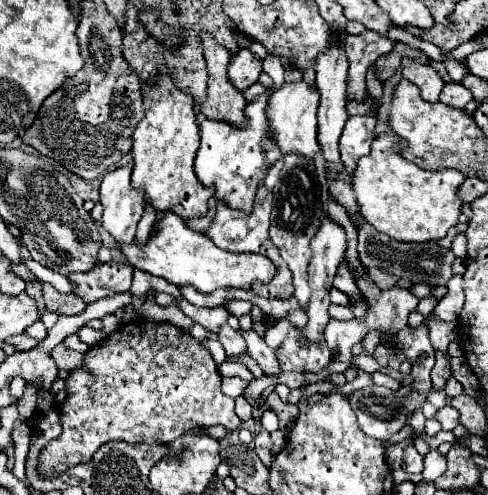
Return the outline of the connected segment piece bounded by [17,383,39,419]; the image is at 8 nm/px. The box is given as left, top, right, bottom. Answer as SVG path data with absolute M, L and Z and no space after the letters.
M31 383L27 385L27 389L25 389L25 393L23 393L23 397L17 401L17 409L19 409L19 413L25 417L25 419L29 419L33 413L35 413L35 401L37 401L37 391L39 389L29 389L31 387Z

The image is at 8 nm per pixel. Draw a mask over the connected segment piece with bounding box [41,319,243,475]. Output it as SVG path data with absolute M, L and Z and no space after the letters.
M143 319L123 323L105 341L93 345L85 353L83 365L79 369L69 371L65 389L67 397L59 405L63 433L59 439L49 443L41 455L41 469L49 475L61 473L61 469L67 469L69 465L89 461L95 449L109 441L125 441L133 445L169 445L193 427L203 429L221 423L229 431L235 431L243 423L235 415L235 401L221 391L221 377L209 349L205 349L201 341L191 337L189 331L179 329L171 323L153 323Z

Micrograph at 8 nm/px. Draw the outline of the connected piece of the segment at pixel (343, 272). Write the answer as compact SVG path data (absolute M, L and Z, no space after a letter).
M343 261L343 263L339 263L339 267L337 267L335 287L337 287L339 291L347 293L349 297L355 297L355 299L359 297L359 289L357 289L357 285L355 285L355 281L353 281L351 273L349 273L349 267L345 265L345 261Z

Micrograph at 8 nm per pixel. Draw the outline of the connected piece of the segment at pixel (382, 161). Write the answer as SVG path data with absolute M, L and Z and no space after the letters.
M381 133L371 143L371 153L361 157L353 175L353 191L365 221L369 221L379 233L389 235L403 243L427 243L439 241L447 231L459 223L461 201L457 191L465 181L465 175L457 169L427 171L399 157L395 147L401 141L391 133Z

